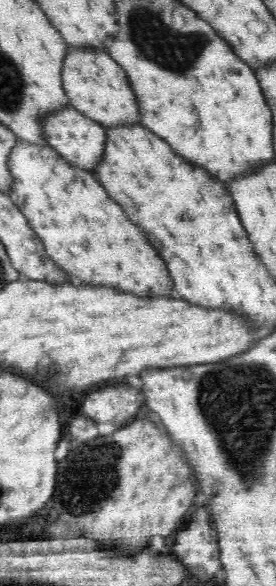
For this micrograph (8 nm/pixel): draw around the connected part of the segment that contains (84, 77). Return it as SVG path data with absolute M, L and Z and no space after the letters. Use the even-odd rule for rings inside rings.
M70 48L65 58L63 85L71 105L77 112L94 120L105 128L133 128L141 126L141 106L131 88L125 70L109 54L77 54L81 48Z

